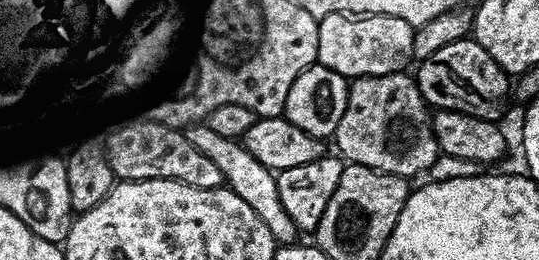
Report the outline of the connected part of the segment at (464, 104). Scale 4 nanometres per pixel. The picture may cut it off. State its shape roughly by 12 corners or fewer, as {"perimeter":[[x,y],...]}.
{"perimeter":[[472,37],[417,66],[431,108],[498,123],[511,76]]}

